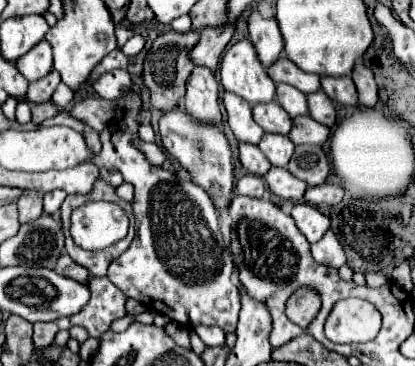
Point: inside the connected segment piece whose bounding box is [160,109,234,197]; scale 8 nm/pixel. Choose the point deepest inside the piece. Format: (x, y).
(202, 150)

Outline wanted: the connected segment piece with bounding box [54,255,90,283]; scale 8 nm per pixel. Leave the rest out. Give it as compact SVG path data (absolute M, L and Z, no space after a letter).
M62 255L62 257L56 261L54 271L56 271L58 275L64 275L64 277L70 277L70 279L76 279L76 281L80 281L80 283L86 283L88 277L90 277L88 271L86 271L84 267L80 267L78 263L74 263L68 255Z

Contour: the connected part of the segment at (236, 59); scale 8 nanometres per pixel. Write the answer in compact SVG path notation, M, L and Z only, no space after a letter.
M248 39L232 45L220 63L220 83L226 91L246 99L250 105L270 103L276 97L276 85L258 61Z

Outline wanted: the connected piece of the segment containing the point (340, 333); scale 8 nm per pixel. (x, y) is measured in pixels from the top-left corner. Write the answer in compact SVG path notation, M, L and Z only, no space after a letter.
M342 299L326 321L326 335L334 343L364 343L378 335L380 321L380 311L372 303Z

